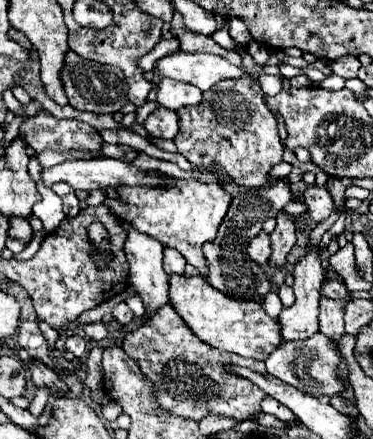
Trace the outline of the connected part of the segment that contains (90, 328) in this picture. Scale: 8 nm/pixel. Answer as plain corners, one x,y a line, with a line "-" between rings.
95,321
95,323
83,323
81,325
81,333
85,333
85,337
93,339
93,341
101,341
103,337
107,337
107,329
101,321

